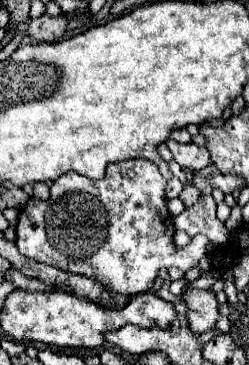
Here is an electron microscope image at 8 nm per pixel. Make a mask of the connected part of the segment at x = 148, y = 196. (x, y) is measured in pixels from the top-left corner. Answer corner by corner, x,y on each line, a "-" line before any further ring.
132,159
132,161
116,161
116,163
108,165
106,175
104,175
104,179
100,179
100,181
92,181
92,179
82,177
82,175
74,173
74,171
68,171
68,173
60,175
60,177
52,183
52,187
50,187
50,193
52,193
52,195
50,195
48,201
40,201
40,199
32,197
32,199
28,201
28,205
20,211
16,226
16,245
18,250
24,257
28,257
28,259
34,259
34,261
40,261
40,263
58,267
58,269
62,269
62,271
70,271
70,273
80,273
80,275
92,277
92,279
96,279
100,285
104,285
106,289
112,289
114,293
120,293
120,295
126,295
126,297
134,297
136,293
146,293
152,289
156,275
158,275
158,271
160,271
162,267
166,267
166,269
178,267
178,269
182,269
182,271
188,271
188,269
192,269
192,267
198,267
198,261
206,255
206,247
210,245
208,237
204,237
204,235
202,235
202,247
200,247
200,249
192,249
192,251
190,251
190,249
178,249
178,247
174,245
174,219
172,219
172,215
170,215
168,209
166,209
164,187
166,187
166,179
160,175
158,167
156,167
152,161
136,161
136,159

